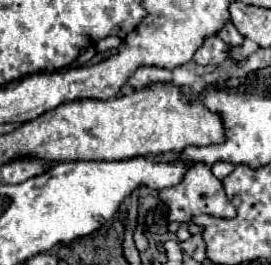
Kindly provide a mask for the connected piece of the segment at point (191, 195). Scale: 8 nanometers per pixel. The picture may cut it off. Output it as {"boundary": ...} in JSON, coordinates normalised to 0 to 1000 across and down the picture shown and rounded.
{"boundary":[[[712,611],[675,679],[653,694],[653,702],[631,702],[631,709],[609,709],[609,717],[587,717],[587,747],[616,770],[624,785],[624,830],[646,830],[661,838],[661,875],[653,875],[653,898],[661,913],[683,913],[690,898],[705,898],[705,875],[697,875],[697,845],[720,815],[742,815],[742,808],[771,808],[771,815],[801,815],[801,823],[867,823],[875,815],[875,792],[867,777],[845,762],[830,717],[823,717],[823,694],[779,657],[771,626],[749,619],[749,611]]]}

